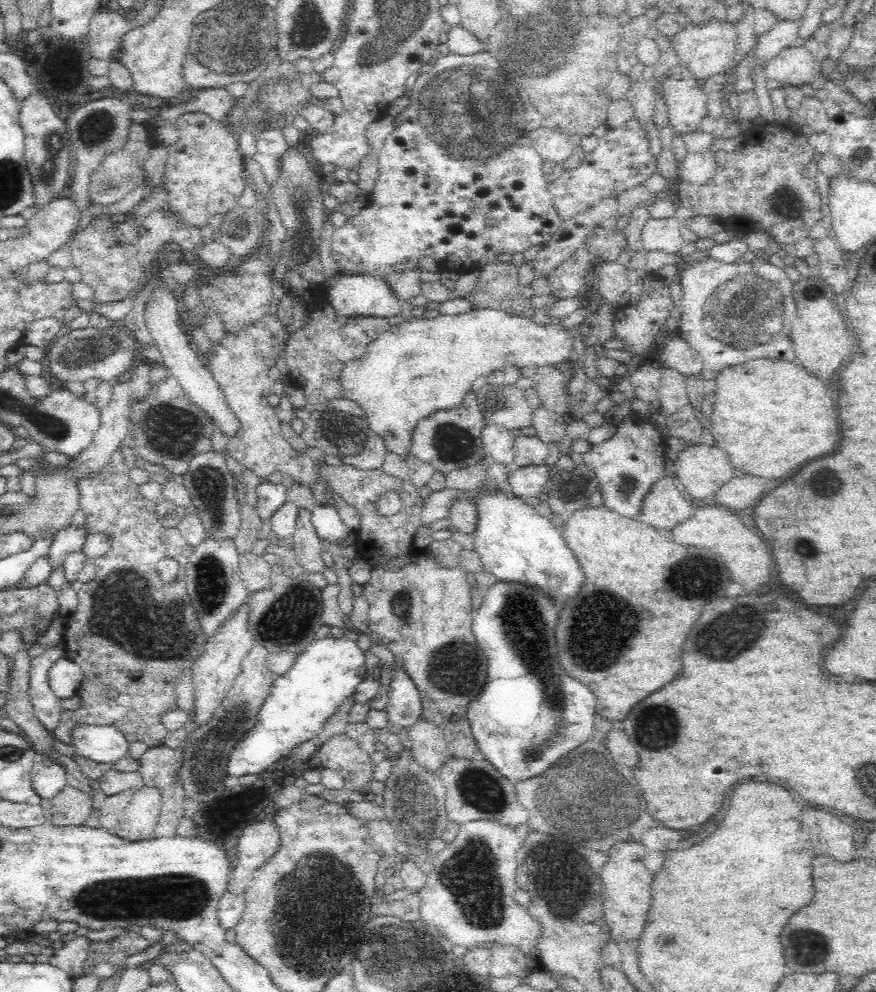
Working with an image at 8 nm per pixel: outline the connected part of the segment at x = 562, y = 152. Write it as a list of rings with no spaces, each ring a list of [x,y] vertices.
[[[540,127],[530,134],[531,144],[543,161],[564,164],[572,158],[575,146],[568,141],[568,134],[552,132],[548,127]]]

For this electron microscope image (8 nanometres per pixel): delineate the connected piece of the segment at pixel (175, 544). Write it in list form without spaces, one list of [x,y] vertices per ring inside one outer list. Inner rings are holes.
[[[116,449],[112,452],[112,456],[106,468],[102,470],[96,478],[92,480],[84,480],[80,482],[80,509],[85,514],[87,518],[85,530],[87,533],[99,533],[108,540],[108,550],[104,556],[94,561],[95,563],[95,575],[92,577],[92,580],[89,580],[85,583],[74,583],[72,588],[73,591],[77,594],[77,607],[69,616],[66,617],[66,634],[64,636],[63,645],[65,651],[65,657],[70,659],[78,665],[84,673],[86,673],[86,678],[78,690],[78,696],[80,700],[80,708],[76,711],[64,710],[61,714],[60,722],[55,728],[56,737],[60,738],[65,744],[70,744],[70,739],[68,739],[68,734],[70,734],[69,728],[74,721],[84,721],[86,724],[99,724],[104,726],[111,726],[122,733],[122,737],[126,740],[126,743],[132,743],[136,741],[141,741],[148,749],[154,749],[160,747],[163,744],[165,738],[169,735],[167,729],[162,728],[160,724],[157,723],[157,718],[160,716],[160,709],[164,708],[164,705],[171,705],[176,703],[176,699],[173,696],[173,680],[176,678],[176,675],[179,675],[179,672],[186,666],[194,664],[197,658],[200,656],[200,653],[203,651],[203,646],[206,644],[203,634],[196,618],[196,613],[192,608],[191,602],[189,601],[189,594],[187,593],[186,583],[183,579],[184,570],[186,569],[186,564],[188,564],[189,557],[193,554],[194,550],[190,549],[190,546],[187,545],[187,541],[181,537],[179,529],[174,528],[163,528],[161,525],[160,519],[157,516],[157,502],[144,500],[141,496],[136,494],[136,487],[138,484],[134,483],[129,477],[130,469],[126,466],[122,451]],[[166,533],[168,535],[168,546],[161,546],[159,544],[159,536]],[[166,559],[174,560],[178,563],[178,574],[176,578],[172,579],[170,582],[164,581],[160,577],[160,571],[158,571],[158,564]],[[108,689],[114,689],[118,691],[118,696],[114,699],[110,699],[106,695]]]

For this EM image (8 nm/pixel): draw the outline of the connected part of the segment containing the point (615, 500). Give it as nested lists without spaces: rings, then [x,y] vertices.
[[[631,416],[616,426],[616,434],[612,438],[592,446],[583,454],[586,466],[594,470],[604,500],[603,507],[624,518],[638,519],[652,486],[665,476],[664,450],[666,441],[661,439],[656,428],[648,420]]]

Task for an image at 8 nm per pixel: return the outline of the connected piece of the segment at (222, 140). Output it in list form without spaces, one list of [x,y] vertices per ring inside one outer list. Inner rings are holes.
[[[195,112],[179,116],[175,128],[175,142],[154,146],[156,154],[165,157],[159,183],[154,183],[154,179],[149,180],[146,172],[146,193],[125,216],[134,228],[141,229],[144,220],[148,220],[152,214],[159,214],[161,218],[201,229],[210,218],[224,214],[233,207],[244,190],[244,162],[236,152],[236,137],[226,129],[219,128],[218,121]]]

